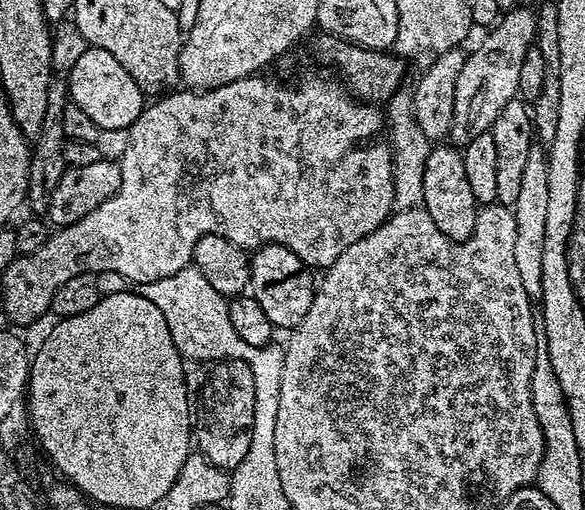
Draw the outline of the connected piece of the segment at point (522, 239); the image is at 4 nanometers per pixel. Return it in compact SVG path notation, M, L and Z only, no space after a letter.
M534 141L528 150L527 165L524 166L523 178L520 183L520 194L512 205L515 217L515 265L519 272L519 278L523 280L523 289L527 289L530 300L540 300L543 293L543 237L547 237L547 165L549 157L545 146Z

